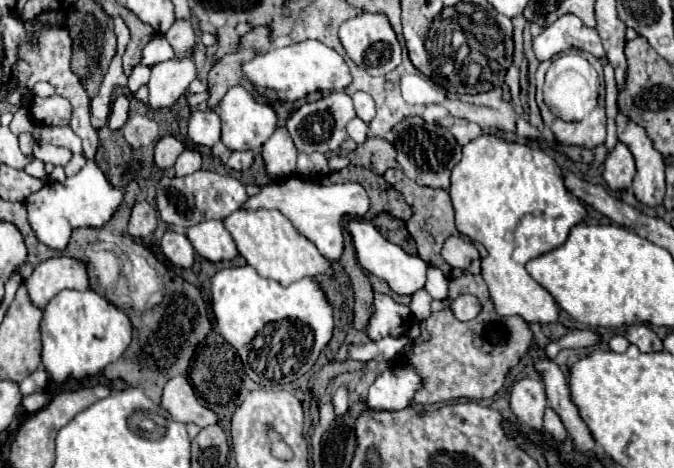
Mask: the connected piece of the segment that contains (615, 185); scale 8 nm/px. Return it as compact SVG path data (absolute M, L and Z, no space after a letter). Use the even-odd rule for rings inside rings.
M618 142L604 162L604 180L612 190L624 190L636 174L634 156L624 142Z

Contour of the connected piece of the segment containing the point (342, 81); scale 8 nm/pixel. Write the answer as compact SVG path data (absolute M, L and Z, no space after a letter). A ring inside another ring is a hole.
M304 40L286 48L258 54L254 60L246 62L242 70L256 86L272 88L280 94L282 100L290 100L290 102L300 100L308 96L310 92L322 92L322 90L340 92L352 82L352 74L344 58L332 48L328 48L326 44L316 42L316 40Z

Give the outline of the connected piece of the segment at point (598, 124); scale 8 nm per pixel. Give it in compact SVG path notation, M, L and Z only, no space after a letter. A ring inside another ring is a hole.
M538 84L536 100L542 112L544 124L554 132L556 140L562 144L574 144L574 146L584 146L584 148L596 148L606 140L606 110L597 105L589 113L588 118L580 122L566 122L556 116L552 116L550 108L544 104L542 98L542 84Z

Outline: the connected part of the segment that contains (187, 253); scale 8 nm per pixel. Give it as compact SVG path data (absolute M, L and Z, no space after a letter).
M168 230L162 238L160 244L164 256L178 268L192 268L194 266L194 258L196 258L196 250L190 244L190 240L186 238L186 234Z

